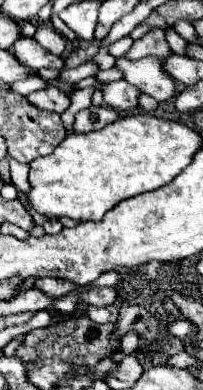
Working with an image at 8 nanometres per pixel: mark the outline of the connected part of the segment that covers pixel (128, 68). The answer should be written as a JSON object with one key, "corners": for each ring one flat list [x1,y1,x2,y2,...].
{"corners":[[116,58,116,70,124,74,124,80,136,86,140,92,154,96,158,102,170,100,176,94,174,80,164,72,162,62,158,58,142,58,142,60,128,60]]}

